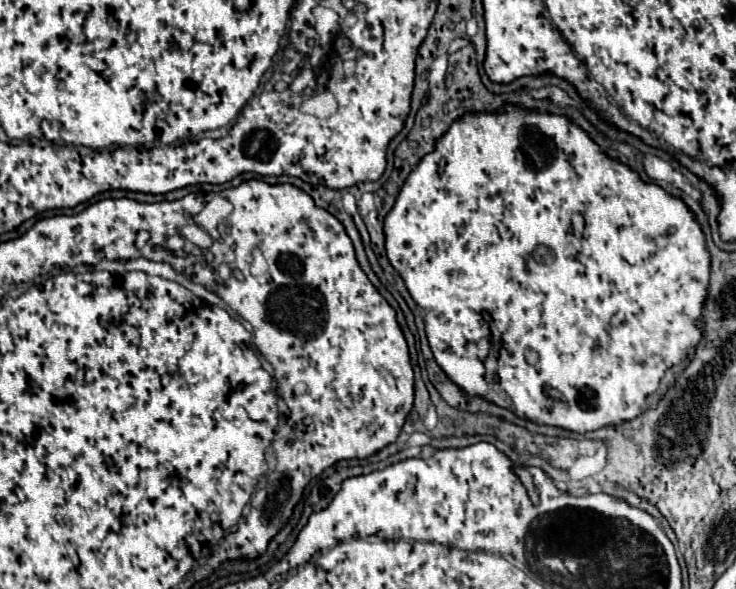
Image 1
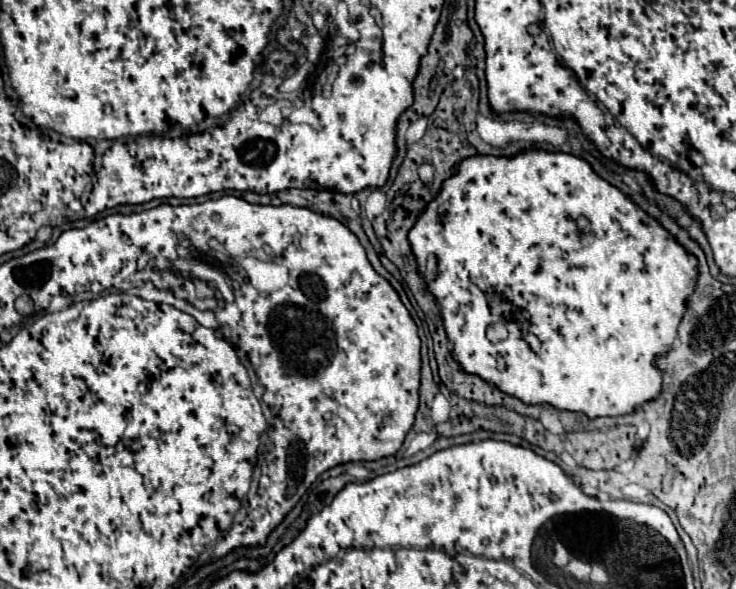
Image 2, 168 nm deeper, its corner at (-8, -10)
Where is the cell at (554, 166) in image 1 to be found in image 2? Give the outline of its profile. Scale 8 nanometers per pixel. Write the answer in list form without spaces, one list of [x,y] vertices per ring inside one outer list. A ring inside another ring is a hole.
[[[544,149],[520,151],[512,157],[474,155],[474,159],[464,159],[458,165],[458,175],[452,175],[450,179],[446,179],[446,183],[442,183],[442,191],[426,205],[424,213],[412,225],[412,229],[408,233],[408,241],[410,241],[412,255],[418,265],[418,275],[422,275],[428,291],[436,297],[436,303],[440,305],[444,329],[452,343],[454,359],[458,359],[458,363],[462,363],[462,369],[470,371],[470,375],[478,375],[480,379],[486,379],[486,383],[494,383],[496,389],[500,389],[502,393],[506,393],[510,397],[520,399],[526,405],[544,405],[546,403],[560,411],[582,413],[588,419],[626,415],[626,413],[642,407],[642,403],[658,399],[658,395],[662,393],[664,371],[654,365],[654,357],[662,357],[662,355],[670,353],[672,341],[678,333],[678,323],[680,323],[682,315],[686,313],[686,299],[690,297],[690,291],[694,291],[694,279],[698,279],[698,259],[694,253],[688,253],[684,249],[684,245],[680,245],[678,239],[670,231],[666,231],[654,217],[650,217],[632,199],[628,199],[618,187],[610,185],[600,175],[596,175],[596,171],[590,167],[588,161],[584,161],[576,155],[570,155],[570,153],[544,151]],[[580,217],[584,217],[590,223],[590,229],[584,231],[582,235],[576,225],[576,221]],[[428,255],[436,255],[436,271],[426,271]],[[494,293],[502,295],[518,311],[526,311],[530,331],[542,343],[540,353],[532,353],[530,347],[524,341],[520,341],[520,337],[518,337],[520,327],[516,323],[508,323],[510,335],[504,341],[492,343],[486,339],[486,327],[496,321],[496,317],[490,313],[490,307],[488,307]],[[498,355],[504,355],[504,361],[506,361],[504,371],[498,369]]]

